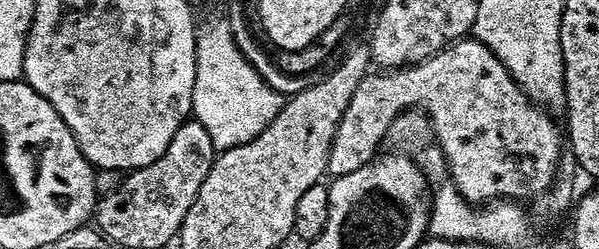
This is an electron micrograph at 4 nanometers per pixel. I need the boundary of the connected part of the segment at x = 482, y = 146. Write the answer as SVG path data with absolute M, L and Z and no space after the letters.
M476 38L457 39L425 61L400 67L390 73L375 74L379 75L364 75L337 125L327 162L328 172L332 176L353 173L353 169L361 169L361 165L374 159L392 121L408 109L419 108L431 120L437 147L439 143L451 166L450 182L455 184L456 191L468 203L487 205L492 201L531 201L549 189L554 181L559 155L565 148L560 124L558 127L547 116L550 114L522 91L505 65Z

